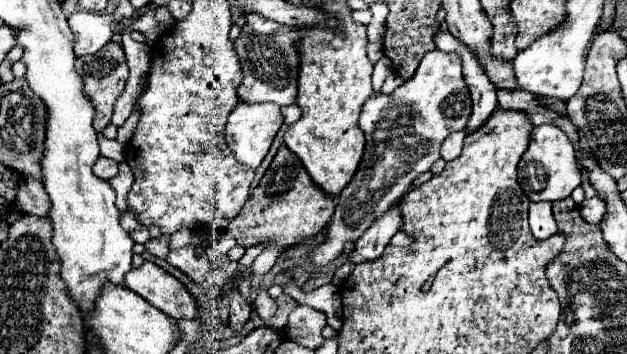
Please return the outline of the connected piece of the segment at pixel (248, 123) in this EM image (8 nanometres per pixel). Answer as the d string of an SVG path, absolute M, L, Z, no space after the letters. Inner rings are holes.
M240 103L236 107L236 111L232 111L228 117L226 143L240 163L256 169L262 163L262 159L266 157L266 153L272 145L272 139L278 133L282 123L284 123L284 119L280 113L280 105L276 105L276 103L256 103L256 105Z

